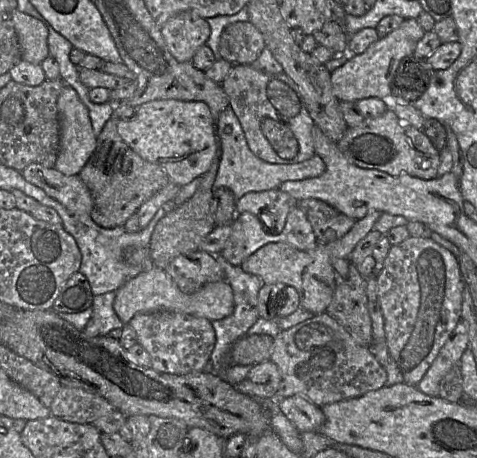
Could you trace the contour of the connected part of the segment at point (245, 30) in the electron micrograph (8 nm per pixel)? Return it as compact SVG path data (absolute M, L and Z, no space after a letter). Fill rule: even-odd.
M236 21L223 28L218 46L219 57L236 65L252 64L265 44L253 24Z

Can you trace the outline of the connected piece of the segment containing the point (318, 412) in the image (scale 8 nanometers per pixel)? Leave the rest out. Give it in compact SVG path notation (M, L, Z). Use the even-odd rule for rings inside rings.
M300 396L282 399L279 408L299 432L319 432L325 422L322 409Z

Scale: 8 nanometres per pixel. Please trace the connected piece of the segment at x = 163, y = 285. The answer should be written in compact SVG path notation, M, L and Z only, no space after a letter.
M150 267L129 279L116 290L113 309L119 319L128 324L135 314L169 311L189 314L207 320L218 320L229 316L235 307L233 292L225 281L207 283L194 293L182 292L164 269Z

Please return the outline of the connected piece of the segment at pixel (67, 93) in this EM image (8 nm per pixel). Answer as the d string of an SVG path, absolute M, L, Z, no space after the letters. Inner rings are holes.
M69 85L62 89L57 109L60 144L54 168L65 175L78 175L96 147L89 113L77 92Z

